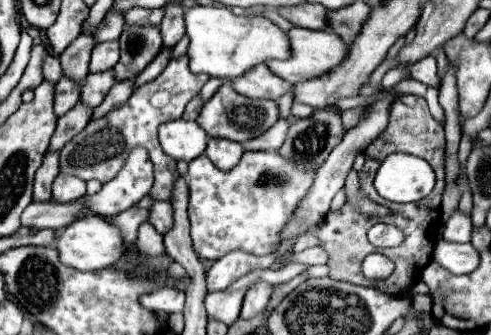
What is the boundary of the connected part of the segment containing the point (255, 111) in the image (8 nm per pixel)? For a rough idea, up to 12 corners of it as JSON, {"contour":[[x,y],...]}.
{"contour":[[223,84],[197,124],[209,138],[247,142],[279,120],[275,100]]}

